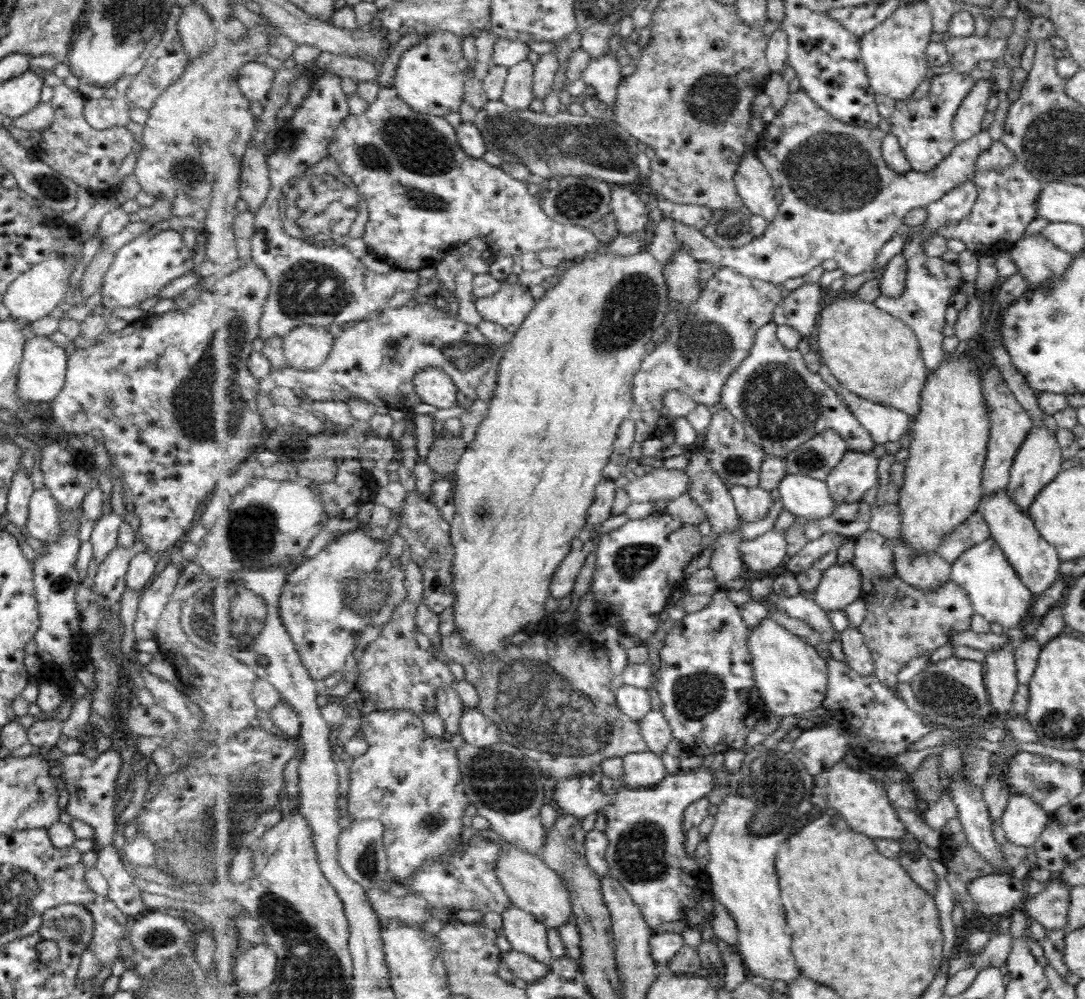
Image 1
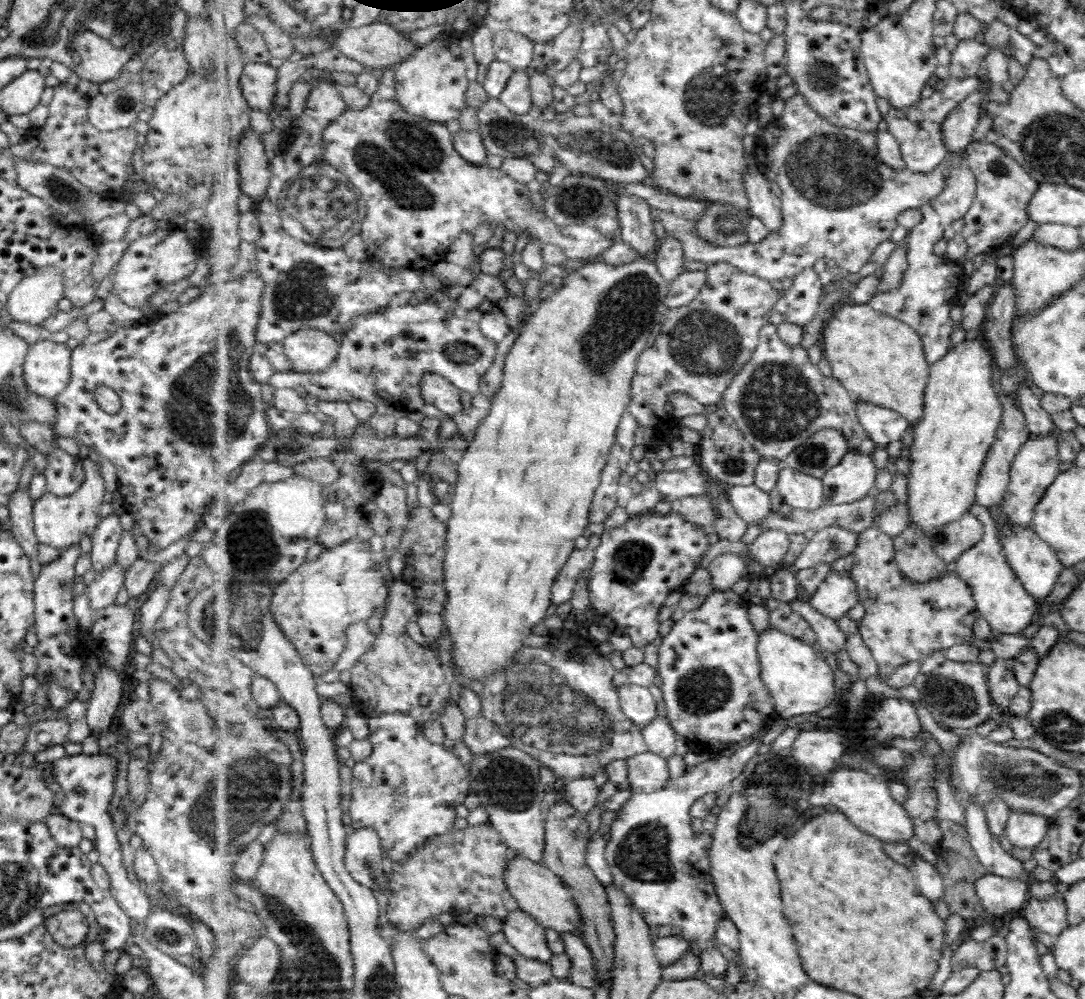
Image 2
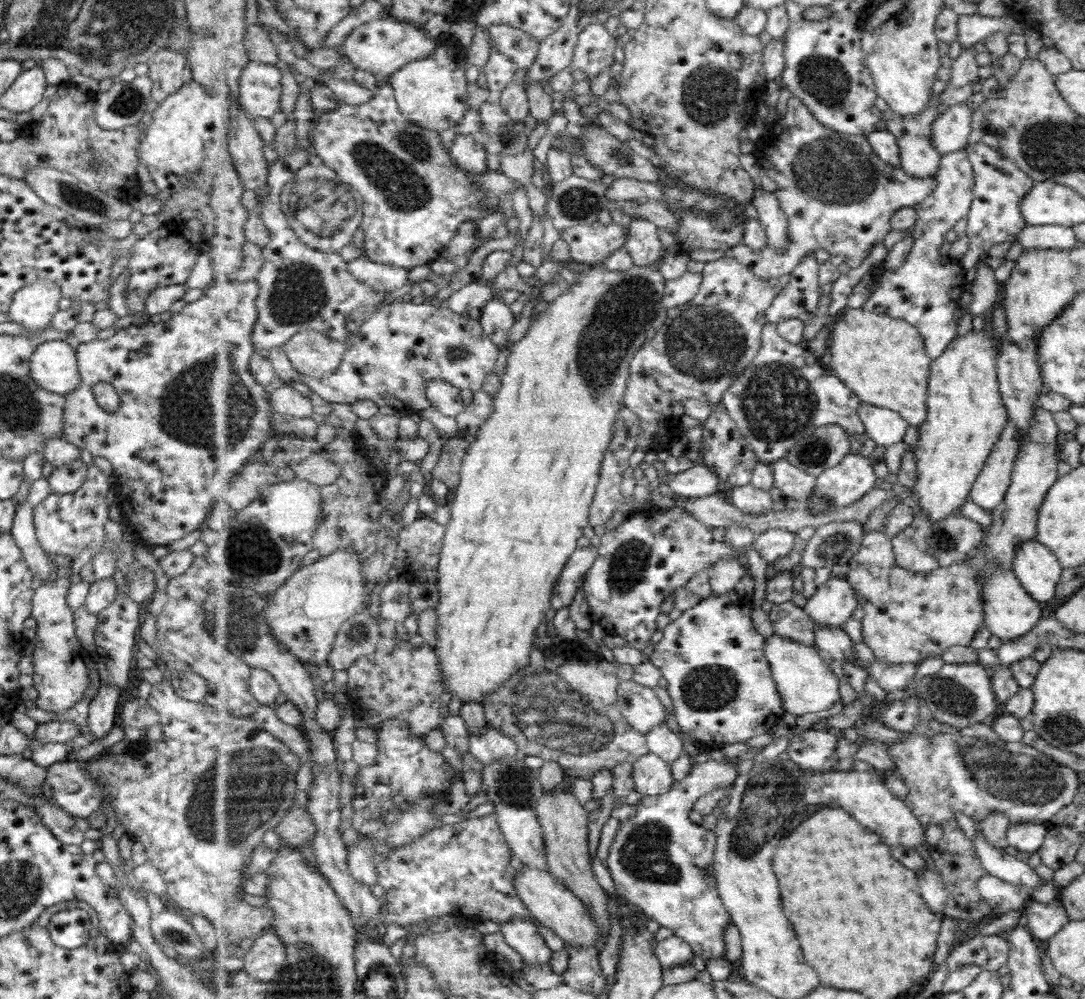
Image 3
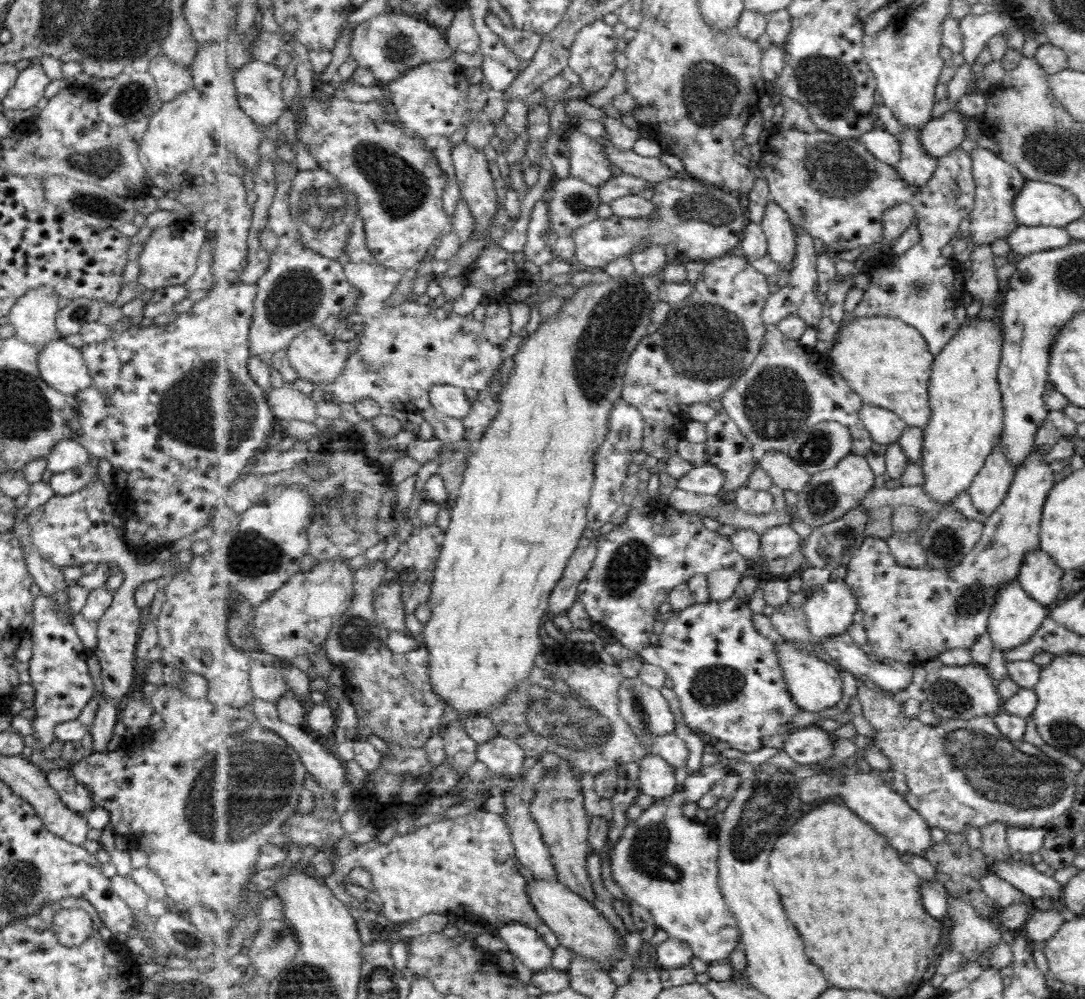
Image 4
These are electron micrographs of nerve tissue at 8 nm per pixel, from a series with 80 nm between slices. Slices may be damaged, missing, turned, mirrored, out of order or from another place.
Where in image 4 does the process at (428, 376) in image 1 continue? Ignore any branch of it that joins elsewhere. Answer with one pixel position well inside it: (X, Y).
(451, 400)

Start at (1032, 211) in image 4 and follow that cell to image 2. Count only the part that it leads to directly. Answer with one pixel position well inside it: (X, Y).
(1057, 203)

